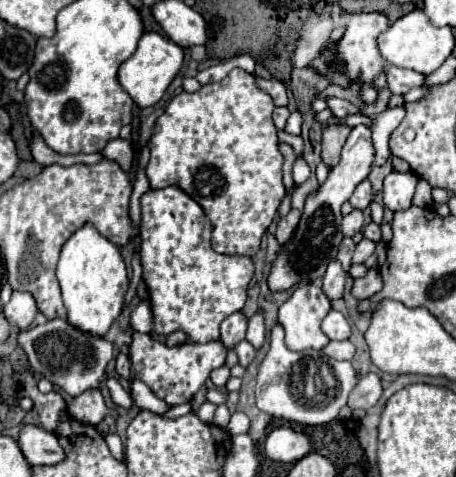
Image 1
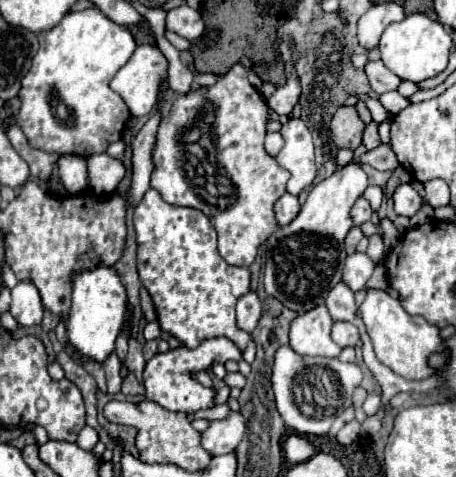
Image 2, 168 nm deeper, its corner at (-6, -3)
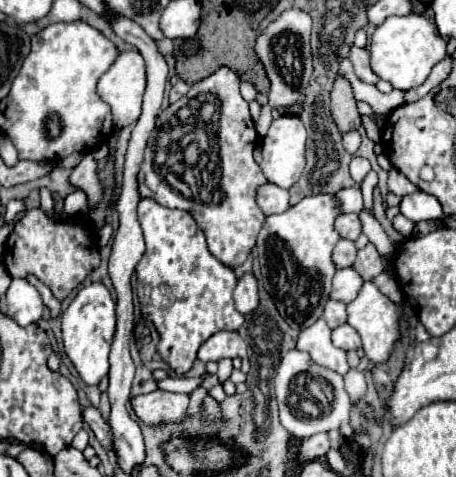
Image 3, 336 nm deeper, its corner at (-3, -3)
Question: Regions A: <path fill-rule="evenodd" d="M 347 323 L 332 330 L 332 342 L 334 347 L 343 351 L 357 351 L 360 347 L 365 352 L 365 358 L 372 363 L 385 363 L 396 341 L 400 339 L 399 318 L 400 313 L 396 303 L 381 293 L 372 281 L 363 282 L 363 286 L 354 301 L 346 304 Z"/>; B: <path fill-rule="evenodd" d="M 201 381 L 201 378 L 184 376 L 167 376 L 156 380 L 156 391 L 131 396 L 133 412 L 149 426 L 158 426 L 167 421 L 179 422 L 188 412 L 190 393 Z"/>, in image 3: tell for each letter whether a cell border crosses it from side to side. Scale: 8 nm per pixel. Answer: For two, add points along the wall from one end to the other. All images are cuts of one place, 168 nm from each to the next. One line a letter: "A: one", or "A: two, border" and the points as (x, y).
A: two, border (346, 323), (354, 328), (362, 346)
B: two, border (157, 388), (173, 392), (189, 395)

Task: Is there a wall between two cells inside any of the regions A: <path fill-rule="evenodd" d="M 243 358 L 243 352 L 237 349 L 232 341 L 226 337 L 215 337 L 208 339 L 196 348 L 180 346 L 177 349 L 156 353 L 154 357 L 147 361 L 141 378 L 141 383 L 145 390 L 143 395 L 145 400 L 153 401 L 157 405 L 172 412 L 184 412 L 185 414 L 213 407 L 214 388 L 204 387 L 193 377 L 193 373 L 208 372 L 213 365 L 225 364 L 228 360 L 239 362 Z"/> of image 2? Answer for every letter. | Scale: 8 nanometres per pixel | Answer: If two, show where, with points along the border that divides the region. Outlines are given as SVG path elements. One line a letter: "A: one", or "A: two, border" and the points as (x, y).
A: one

